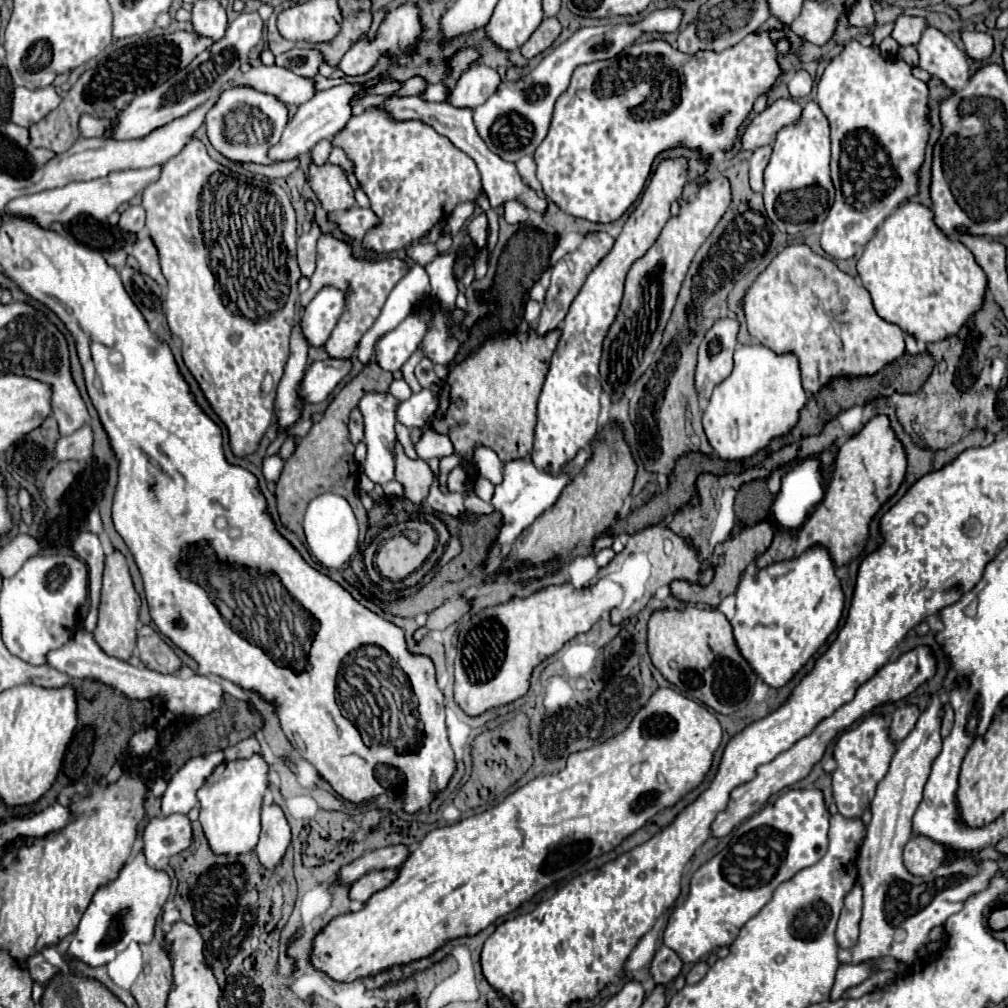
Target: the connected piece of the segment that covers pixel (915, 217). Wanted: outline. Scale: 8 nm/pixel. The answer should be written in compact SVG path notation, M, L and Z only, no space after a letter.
M908 202L892 212L884 224L878 228L876 236L868 242L864 254L858 260L858 274L864 288L870 292L876 312L890 324L900 326L902 332L922 340L926 344L940 342L950 336L956 336L958 330L984 306L988 278L980 264L974 260L974 254L956 238L950 238L940 232L932 222L930 208Z

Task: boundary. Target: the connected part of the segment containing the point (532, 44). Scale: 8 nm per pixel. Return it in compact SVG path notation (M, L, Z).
M544 18L540 22L540 26L534 30L534 34L530 36L530 40L522 46L522 56L524 58L534 58L540 52L544 52L546 48L552 46L552 42L558 38L562 26L558 22L558 18Z

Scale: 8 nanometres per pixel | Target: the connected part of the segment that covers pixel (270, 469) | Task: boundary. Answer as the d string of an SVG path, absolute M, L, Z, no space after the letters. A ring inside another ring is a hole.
M270 456L270 458L264 458L264 466L262 466L262 472L264 472L264 478L266 482L276 482L278 476L280 476L280 470L282 470L282 460L278 456Z

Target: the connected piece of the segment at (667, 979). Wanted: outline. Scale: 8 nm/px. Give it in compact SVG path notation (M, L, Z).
M660 946L660 950L656 952L654 960L652 960L652 976L656 984L670 984L682 970L682 960L678 958L678 954L668 948L668 946Z

